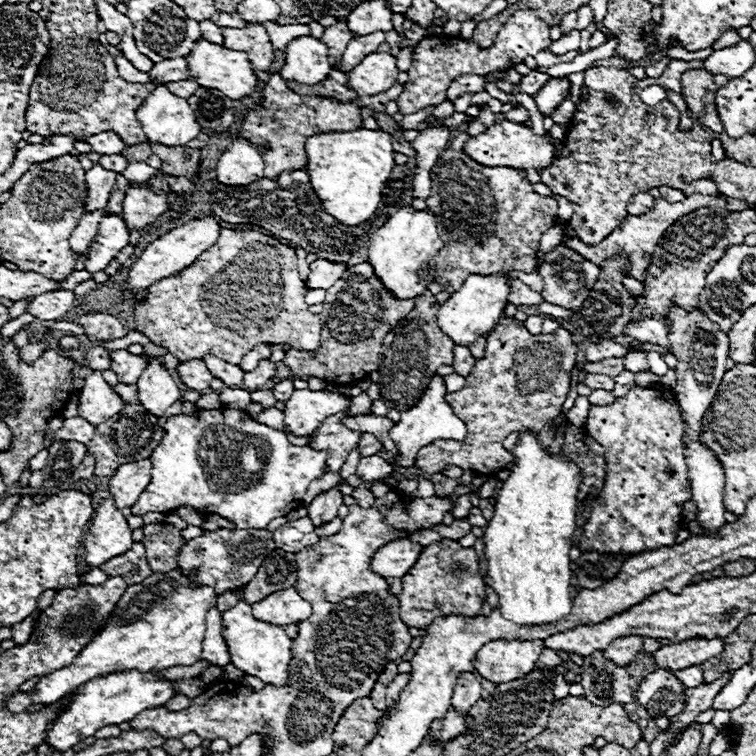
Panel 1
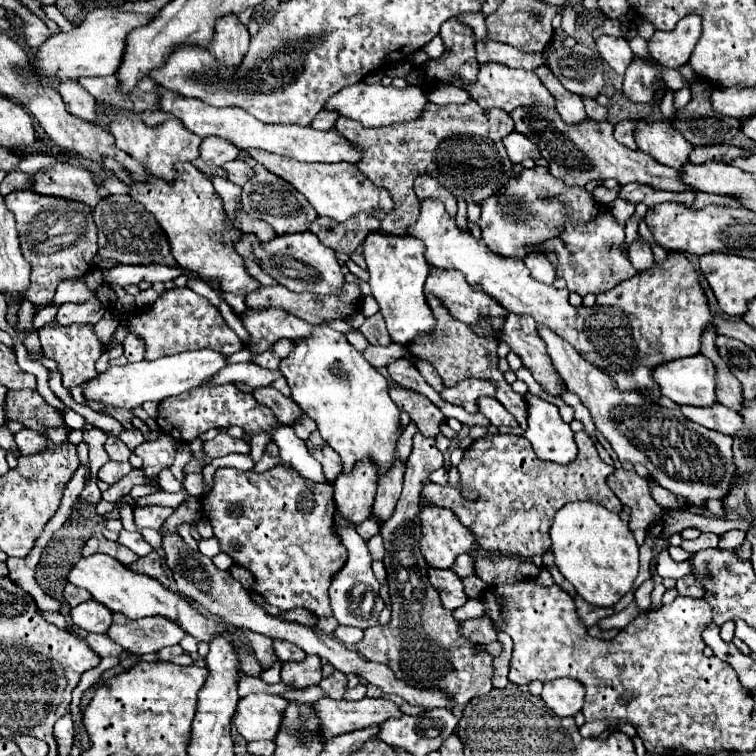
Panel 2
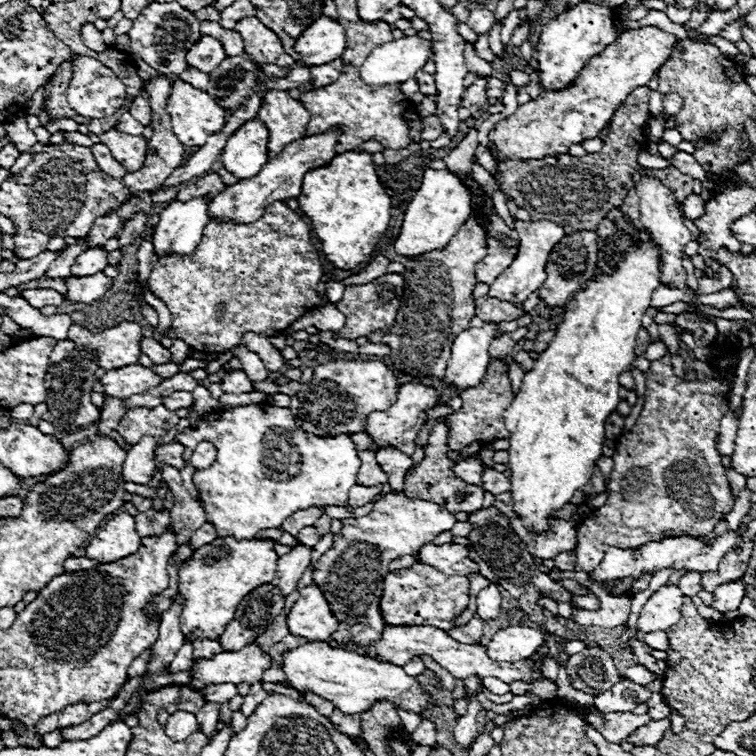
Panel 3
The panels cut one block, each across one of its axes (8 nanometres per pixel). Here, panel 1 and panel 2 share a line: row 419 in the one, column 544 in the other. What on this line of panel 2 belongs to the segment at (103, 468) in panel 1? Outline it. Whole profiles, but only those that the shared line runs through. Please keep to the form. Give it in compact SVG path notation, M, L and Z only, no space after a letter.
M516 108L510 116L516 124L516 132L530 136L530 140L538 146L540 154L548 160L550 174L560 178L566 186L584 186L590 180L614 178L620 184L638 182L638 184L646 184L646 186L656 188L656 190L670 190L670 192L692 190L696 198L690 204L690 208L694 208L694 210L700 210L700 208L710 206L710 204L742 208L742 202L736 200L734 196L704 194L704 192L688 186L682 180L680 172L676 172L674 168L658 164L646 152L626 148L624 144L620 144L614 138L614 126L610 122L600 124L600 122L594 122L594 120L586 120L578 126L570 126L570 124L562 122L562 118L558 116L556 110L548 110L548 108Z

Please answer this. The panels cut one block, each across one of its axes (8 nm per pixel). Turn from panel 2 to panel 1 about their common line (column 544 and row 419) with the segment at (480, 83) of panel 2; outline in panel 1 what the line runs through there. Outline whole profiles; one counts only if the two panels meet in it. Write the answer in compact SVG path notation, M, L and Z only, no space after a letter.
M94 370L90 376L84 378L84 388L80 390L80 406L78 406L78 414L82 418L92 420L92 424L98 426L110 416L118 414L120 408L124 408L124 400L104 380L102 372Z

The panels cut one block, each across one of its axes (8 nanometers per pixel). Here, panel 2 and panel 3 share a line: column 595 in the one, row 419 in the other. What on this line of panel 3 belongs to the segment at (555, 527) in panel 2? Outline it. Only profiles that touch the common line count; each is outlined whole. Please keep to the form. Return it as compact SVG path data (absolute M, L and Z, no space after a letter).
M646 236L646 238L642 240L640 246L634 246L634 248L628 250L626 258L620 262L620 268L616 268L614 274L610 274L610 276L598 276L596 280L588 282L586 288L580 290L580 292L576 292L576 296L566 304L564 320L558 324L556 336L554 336L552 344L540 354L540 358L536 358L534 368L532 368L530 372L524 374L524 382L522 382L520 392L514 396L512 404L510 404L508 410L502 414L504 426L506 426L506 430L510 432L510 448L508 448L510 462L508 462L508 468L510 468L510 472L512 472L512 476L510 476L510 480L512 480L512 490L510 490L510 494L512 494L512 502L514 502L514 512L516 512L516 516L522 520L522 524L524 524L528 530L532 530L532 532L536 532L536 534L542 534L542 532L550 530L552 520L554 520L552 514L554 514L556 510L564 508L566 504L570 504L574 492L580 490L584 484L590 482L590 478L592 478L592 468L596 466L596 460L602 456L604 422L606 422L606 418L616 410L616 406L618 406L618 402L620 402L620 398L618 398L618 390L620 390L618 374L620 374L622 370L630 370L632 366L640 368L642 372L646 372L646 370L650 368L650 360L646 360L644 356L636 356L636 354L634 354L634 344L636 344L636 334L638 334L638 330L640 330L640 326L642 326L642 324L640 324L640 318L642 318L642 314L644 314L646 308L648 308L652 290L658 288L658 286L662 286L662 282L660 282L660 270L658 270L658 250L656 250L654 246L650 246L650 236Z

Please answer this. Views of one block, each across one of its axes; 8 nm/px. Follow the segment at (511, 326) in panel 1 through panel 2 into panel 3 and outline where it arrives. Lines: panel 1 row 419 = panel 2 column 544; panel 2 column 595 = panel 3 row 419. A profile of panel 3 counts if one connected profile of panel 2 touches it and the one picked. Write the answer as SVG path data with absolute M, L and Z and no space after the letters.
M490 360L488 372L486 372L484 380L476 388L464 390L460 394L462 408L454 410L444 420L444 424L448 428L448 448L450 450L462 450L462 448L466 448L472 442L490 444L494 440L508 438L510 432L502 424L502 414L504 414L504 410L508 408L508 404L512 402L514 396L516 394L510 388L510 380L508 380L508 372L506 372L506 362Z

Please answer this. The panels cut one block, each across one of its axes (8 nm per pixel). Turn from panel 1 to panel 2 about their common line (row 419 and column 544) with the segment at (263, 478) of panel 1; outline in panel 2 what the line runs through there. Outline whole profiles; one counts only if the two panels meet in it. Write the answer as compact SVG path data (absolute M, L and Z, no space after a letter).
M544 166L524 168L500 196L484 200L480 230L488 248L504 256L524 258L530 252L556 252L556 276L564 278L568 290L580 296L602 294L636 274L626 258L624 226L590 192L564 186Z

